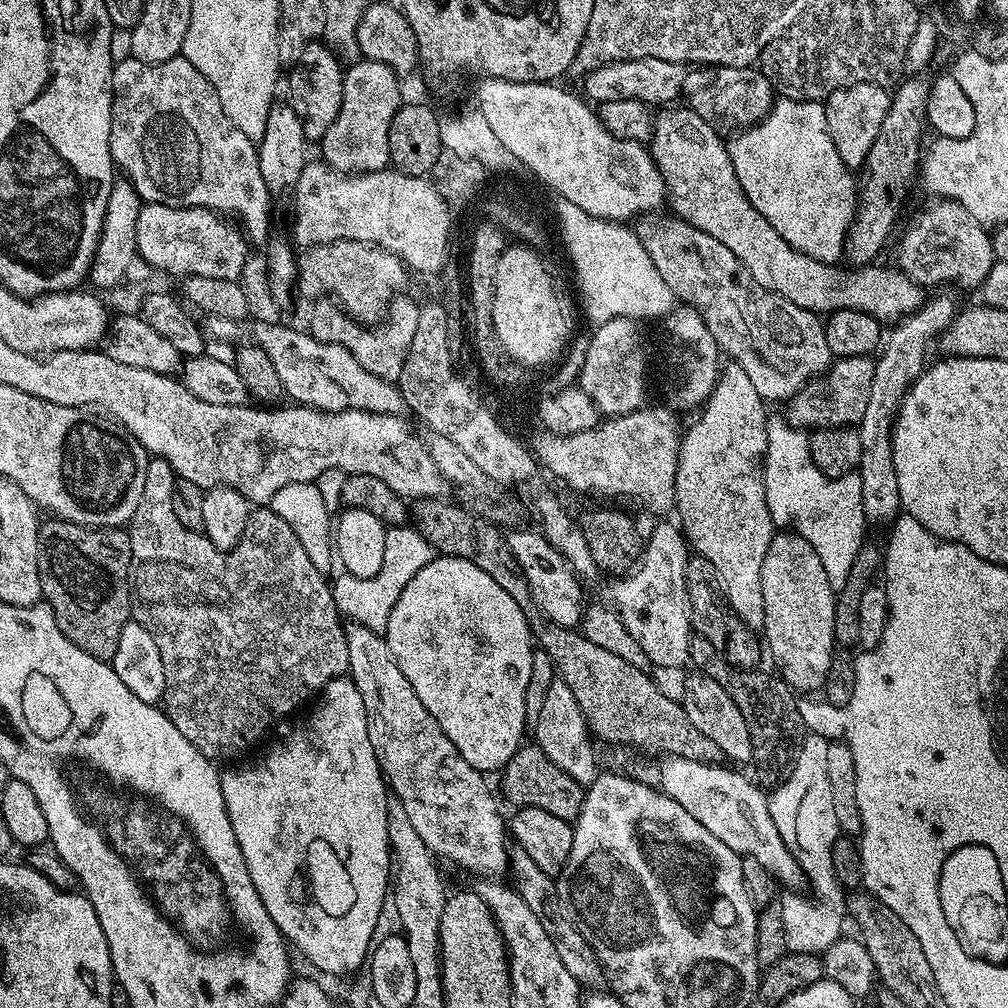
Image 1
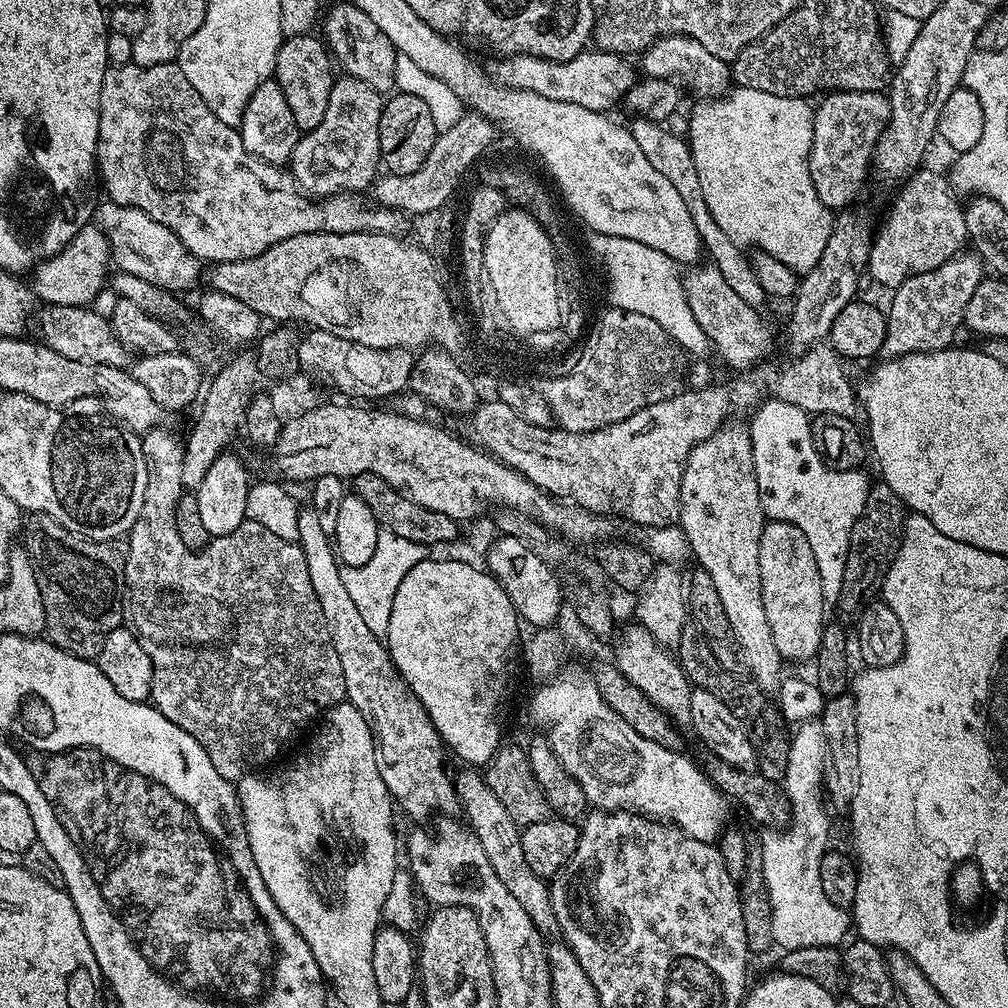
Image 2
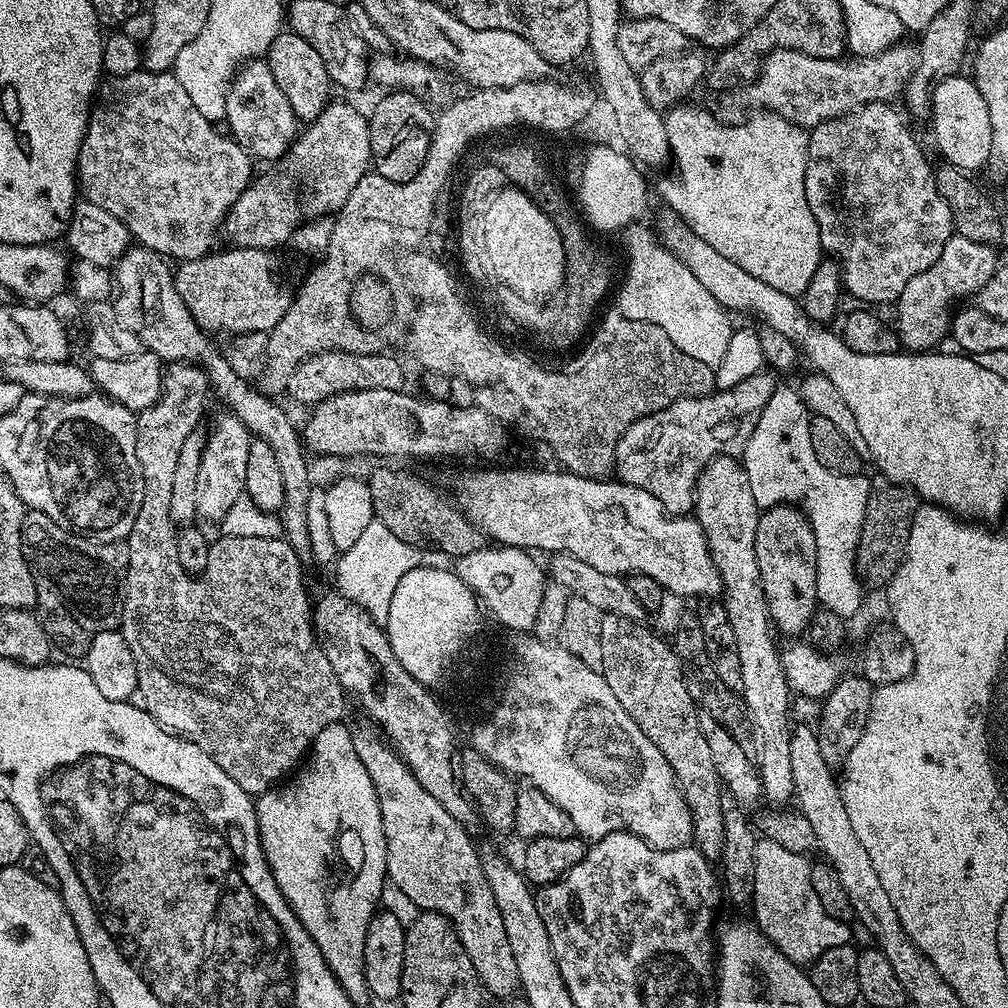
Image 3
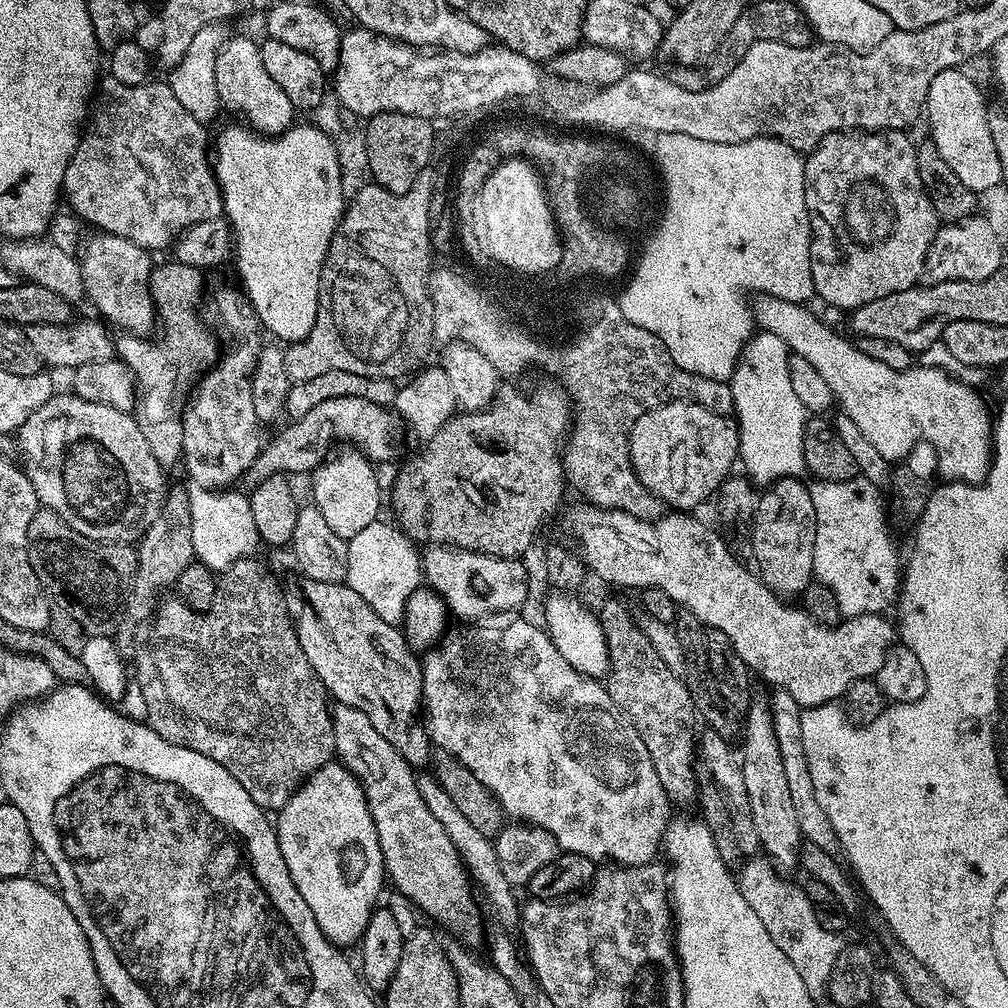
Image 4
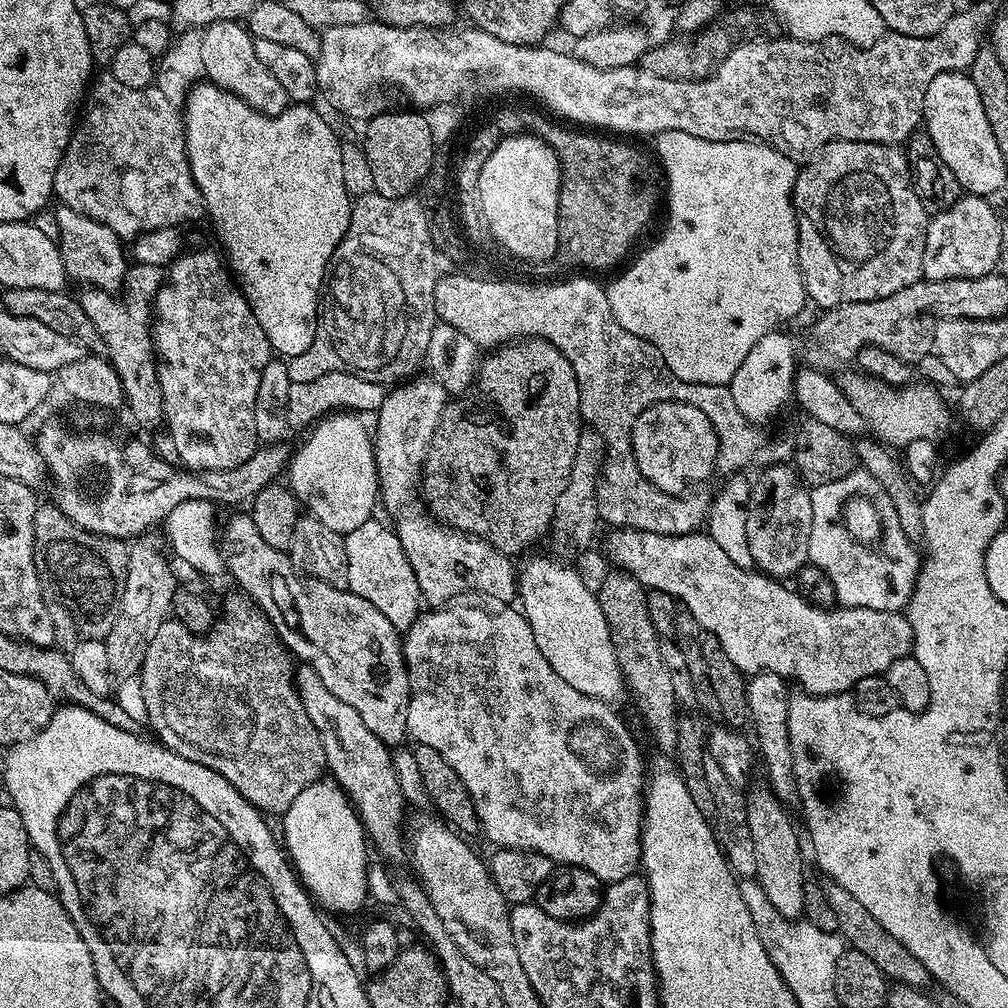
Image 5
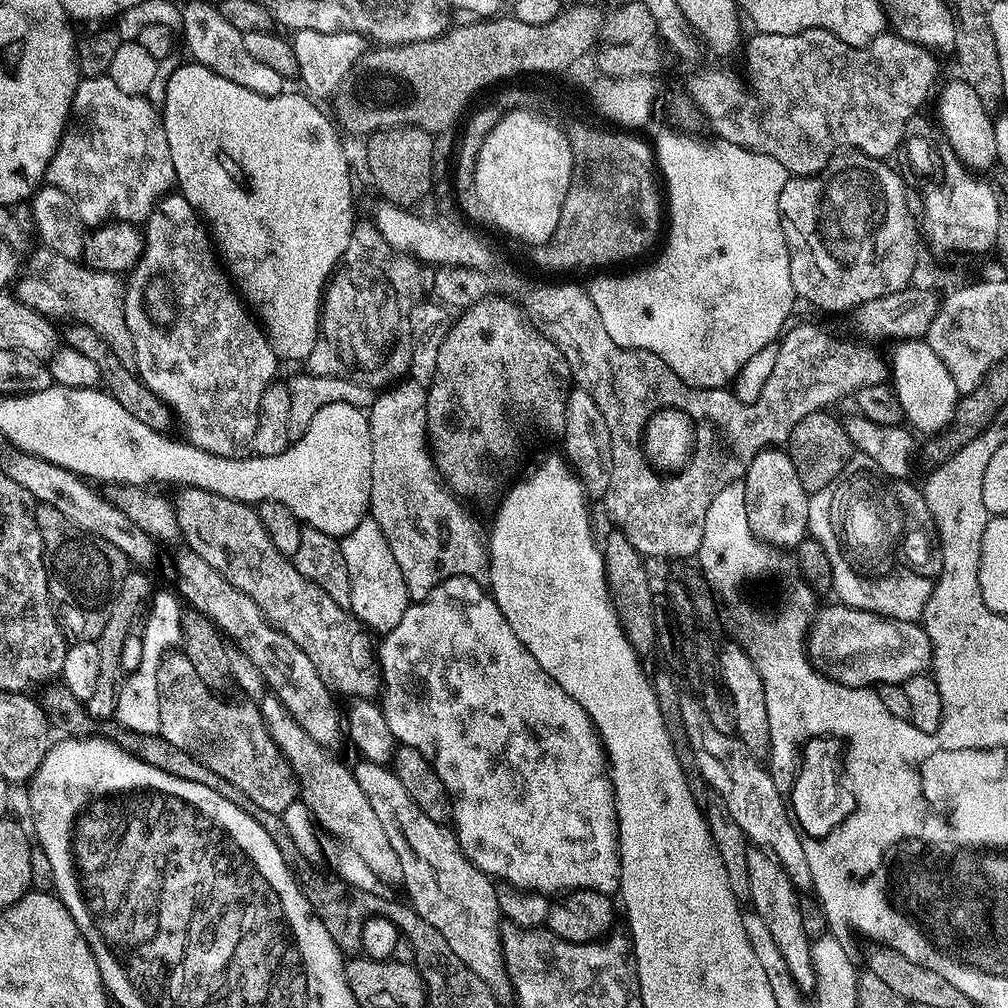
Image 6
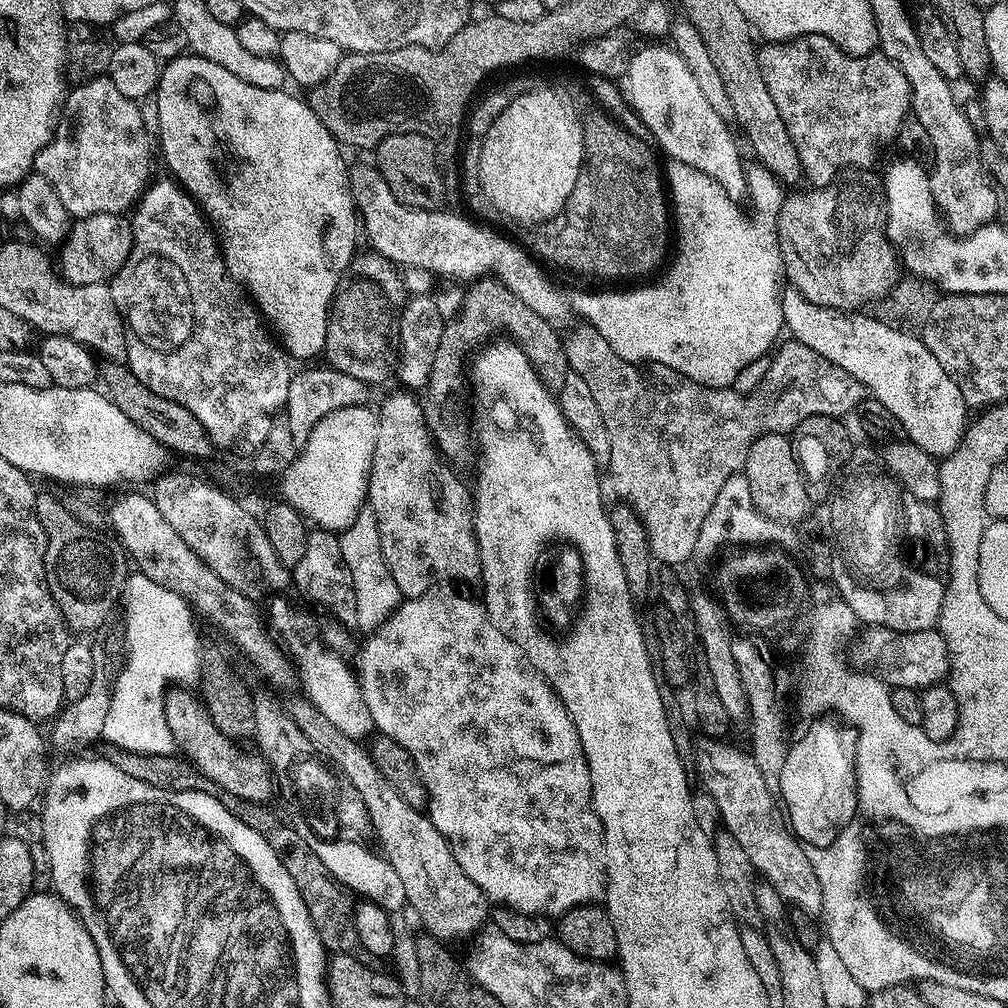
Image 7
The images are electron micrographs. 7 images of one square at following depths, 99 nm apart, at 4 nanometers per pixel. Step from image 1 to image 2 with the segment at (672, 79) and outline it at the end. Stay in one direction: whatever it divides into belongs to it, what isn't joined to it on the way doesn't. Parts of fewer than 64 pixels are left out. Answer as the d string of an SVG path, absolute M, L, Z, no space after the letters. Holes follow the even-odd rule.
M585 50L574 58L554 61L532 55L516 53L502 56L492 69L493 79L507 88L528 90L551 101L574 102L574 106L583 106L585 110L607 113L608 108L619 105L624 95L636 85L638 72L632 69L631 59L614 52L603 50Z

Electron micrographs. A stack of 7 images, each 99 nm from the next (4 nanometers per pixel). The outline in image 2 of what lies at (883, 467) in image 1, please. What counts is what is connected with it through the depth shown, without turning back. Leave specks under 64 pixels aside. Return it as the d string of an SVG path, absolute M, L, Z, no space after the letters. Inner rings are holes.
M961 254L942 262L934 270L926 270L926 274L911 276L902 282L891 293L892 305L887 305L886 342L883 355L888 358L909 356L915 352L940 352L943 348L953 347L956 331L961 331L966 314L966 305L974 298L974 290L978 290L980 281L985 279L986 272L980 263L980 257L975 254Z

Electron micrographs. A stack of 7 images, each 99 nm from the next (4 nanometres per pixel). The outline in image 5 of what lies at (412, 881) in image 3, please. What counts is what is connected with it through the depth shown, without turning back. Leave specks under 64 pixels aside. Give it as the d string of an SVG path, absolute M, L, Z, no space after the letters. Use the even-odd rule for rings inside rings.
M304 666L295 673L296 688L300 691L302 706L313 726L322 738L326 750L327 771L331 779L347 792L351 803L360 814L365 831L373 845L378 844L381 852L396 860L406 852L406 836L400 833L400 823L404 820L406 801L404 792L398 782L398 774L394 774L392 752L389 745L383 744L362 722L358 710L354 706L346 706L342 698L334 698L326 686L322 686L322 678L311 666Z

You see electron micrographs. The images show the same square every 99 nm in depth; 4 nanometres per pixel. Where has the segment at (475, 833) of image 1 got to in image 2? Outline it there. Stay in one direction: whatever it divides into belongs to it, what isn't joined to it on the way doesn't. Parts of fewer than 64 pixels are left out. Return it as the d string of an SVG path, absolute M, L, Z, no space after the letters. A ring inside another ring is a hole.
M311 506L301 507L298 514L298 543L306 558L306 570L310 570L310 586L318 594L318 606L326 618L326 626L332 635L334 650L338 650L338 662L342 662L344 695L361 714L376 742L377 764L382 780L393 801L416 822L434 812L444 816L459 809L455 781L448 776L444 766L446 750L431 718L412 695L407 684L392 665L392 656L381 637L370 634L362 614L354 607L346 586L340 577L341 563L330 543L330 537L318 523L318 514Z

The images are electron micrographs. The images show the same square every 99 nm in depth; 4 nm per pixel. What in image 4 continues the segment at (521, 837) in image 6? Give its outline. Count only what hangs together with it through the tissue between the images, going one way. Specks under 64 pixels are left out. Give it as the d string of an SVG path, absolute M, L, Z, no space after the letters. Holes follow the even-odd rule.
M512 620L505 628L484 628L479 632L476 626L453 627L434 647L425 651L422 656L424 673L424 702L426 709L426 727L431 743L436 748L446 750L450 755L457 756L498 798L505 813L520 822L531 822L554 834L557 844L566 852L582 854L597 862L615 862L620 866L633 864L650 864L657 859L656 851L661 851L666 840L670 823L670 805L666 790L662 790L662 782L658 782L658 773L654 771L654 762L650 758L650 750L646 750L646 742L636 735L634 726L628 717L620 711L620 707L610 698L607 687L599 679L583 676L554 646L552 637L543 627L531 624L528 620Z

